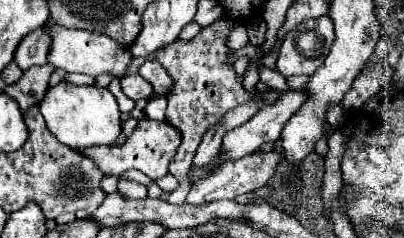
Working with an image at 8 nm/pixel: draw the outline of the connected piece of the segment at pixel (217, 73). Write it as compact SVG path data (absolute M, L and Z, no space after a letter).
M223 16L215 24L201 28L193 40L175 40L175 42L159 48L155 54L155 58L163 64L163 68L167 70L167 74L173 80L173 86L167 94L167 100L169 100L167 122L173 124L183 134L183 142L177 148L173 162L169 164L169 172L179 180L179 186L166 195L166 200L176 206L183 205L191 189L189 170L203 134L211 126L219 124L219 120L223 120L225 112L255 98L253 94L243 90L243 84L241 84L243 80L235 74L233 66L225 64L225 58L231 56L229 48L225 46L225 40L227 40L231 28L233 28L233 22Z

